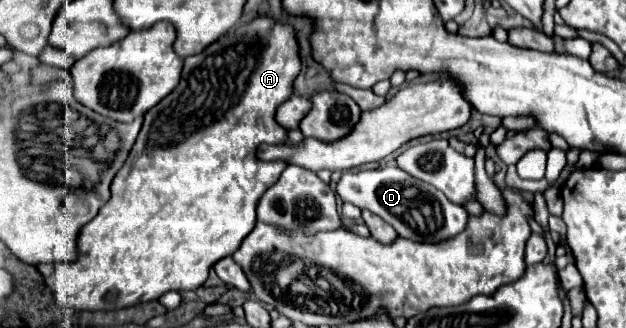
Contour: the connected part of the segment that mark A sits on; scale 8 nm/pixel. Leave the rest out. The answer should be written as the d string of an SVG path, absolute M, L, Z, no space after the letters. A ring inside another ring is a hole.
M268 18L250 20L248 24L242 24L234 28L232 32L224 34L220 40L212 42L208 48L204 48L204 52L186 58L180 84L164 100L160 100L156 108L150 108L144 114L144 124L132 146L132 152L112 182L110 200L100 208L98 216L82 228L78 236L78 260L72 264L56 264L54 276L46 278L46 284L52 288L56 302L64 308L74 308L74 310L120 310L126 306L134 306L138 302L156 300L160 298L160 294L168 290L178 290L178 292L196 290L200 284L204 284L216 260L222 260L224 256L230 256L232 252L236 252L240 242L248 236L248 232L252 232L252 228L256 226L256 204L260 196L272 184L276 184L276 180L280 178L280 172L284 172L284 168L288 166L288 162L284 160L272 160L272 162L258 160L256 150L260 144L286 144L288 142L286 130L276 122L274 116L276 116L276 108L292 96L294 80L300 74L300 68L302 68L302 62L300 62L300 46L296 40L296 30L290 24L274 22Z

